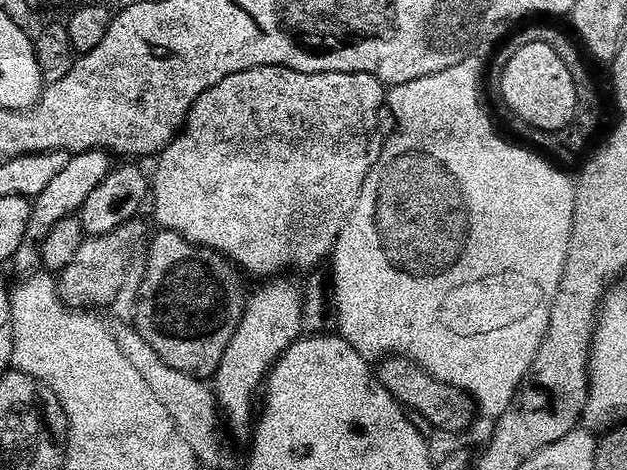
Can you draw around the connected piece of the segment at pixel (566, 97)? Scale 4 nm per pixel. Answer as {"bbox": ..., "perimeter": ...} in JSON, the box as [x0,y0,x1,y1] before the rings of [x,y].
{"bbox":[501,43,577,133],"perimeter":[[[538,43],[517,49],[517,53],[513,53],[513,61],[505,65],[501,79],[503,99],[521,122],[552,133],[558,133],[571,124],[577,105],[577,89],[565,61],[561,61],[559,54],[549,45]]]}

